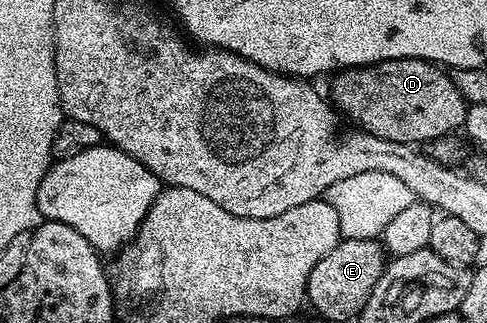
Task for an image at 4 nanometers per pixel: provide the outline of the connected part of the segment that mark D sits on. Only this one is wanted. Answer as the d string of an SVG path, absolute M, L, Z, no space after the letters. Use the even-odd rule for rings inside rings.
M391 59L366 64L357 68L342 69L332 77L332 105L355 124L360 131L385 141L420 145L435 142L457 132L464 122L468 105L450 75L440 66L423 59Z

